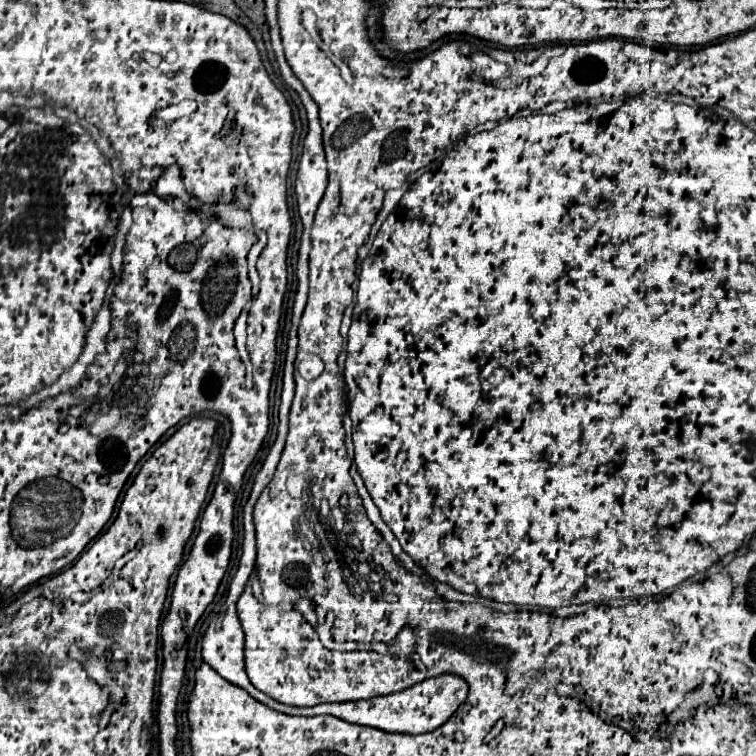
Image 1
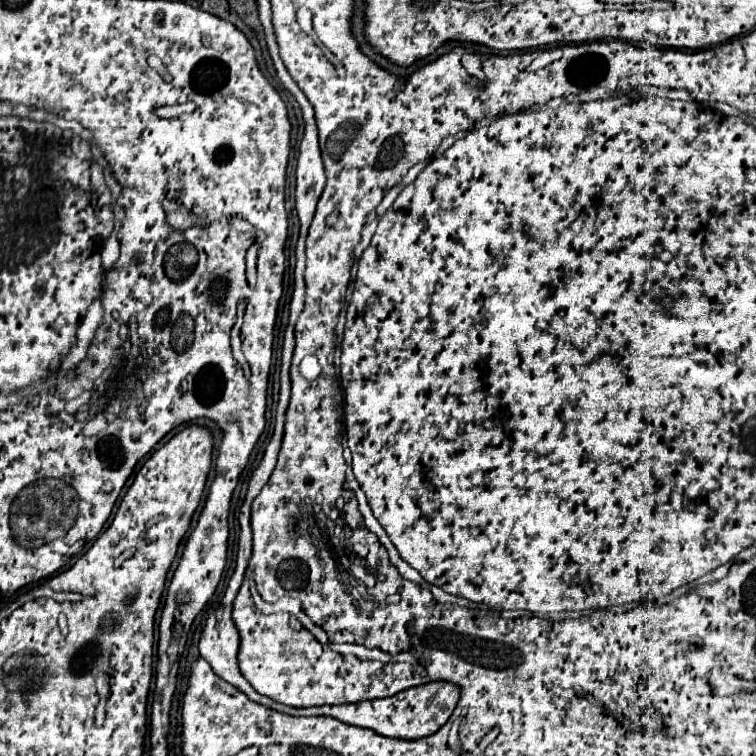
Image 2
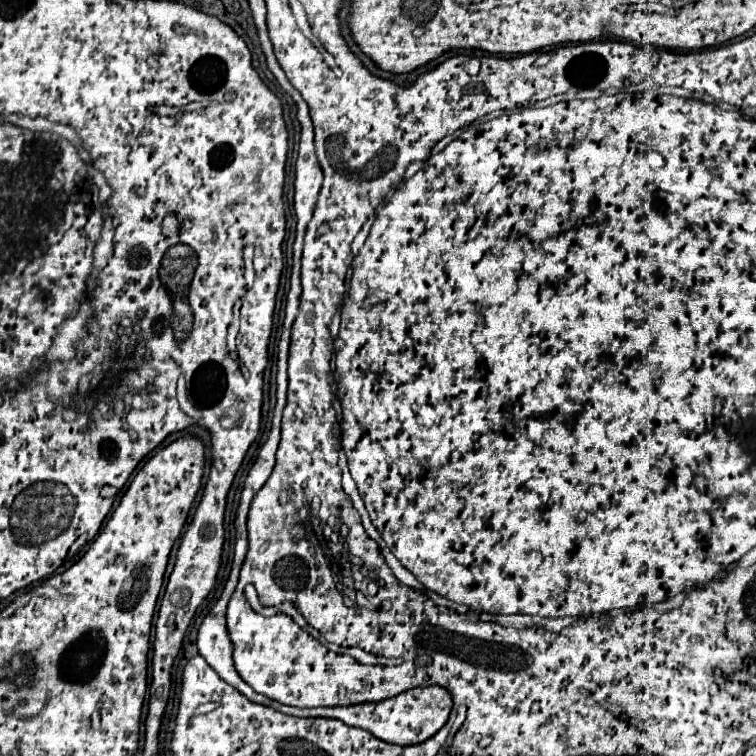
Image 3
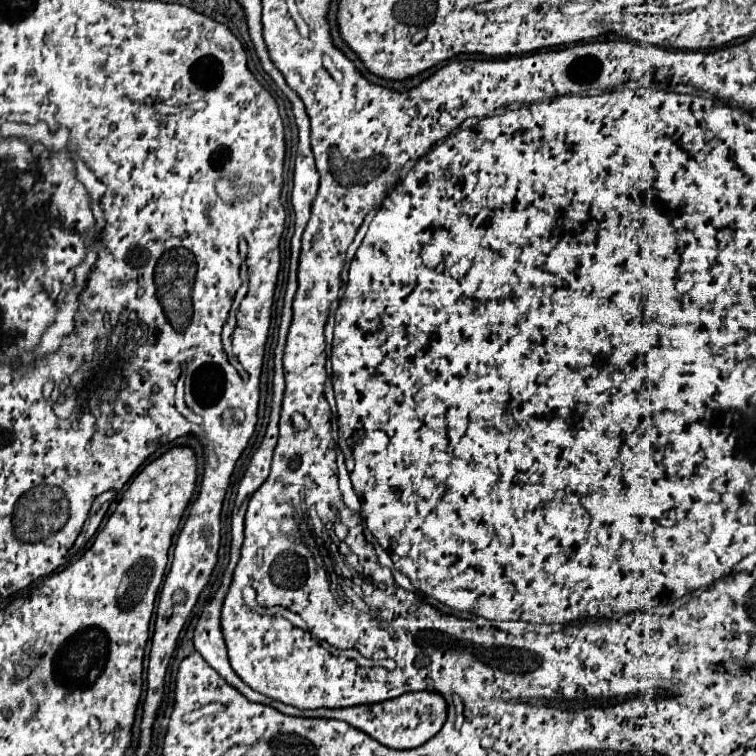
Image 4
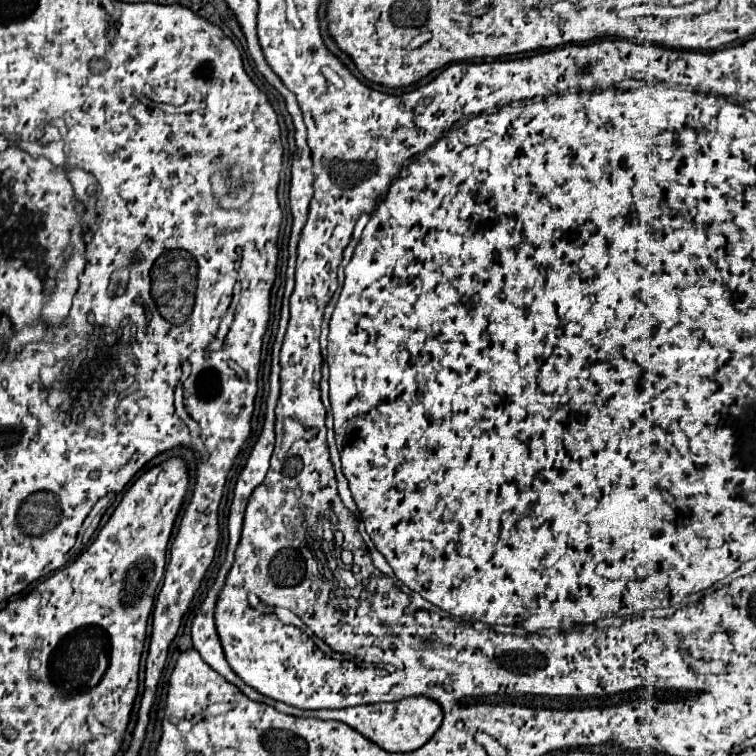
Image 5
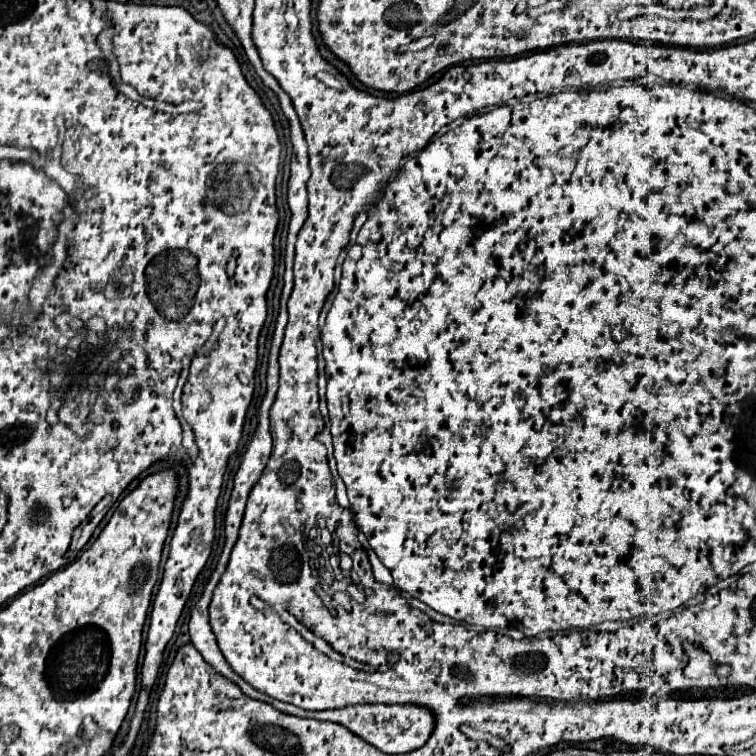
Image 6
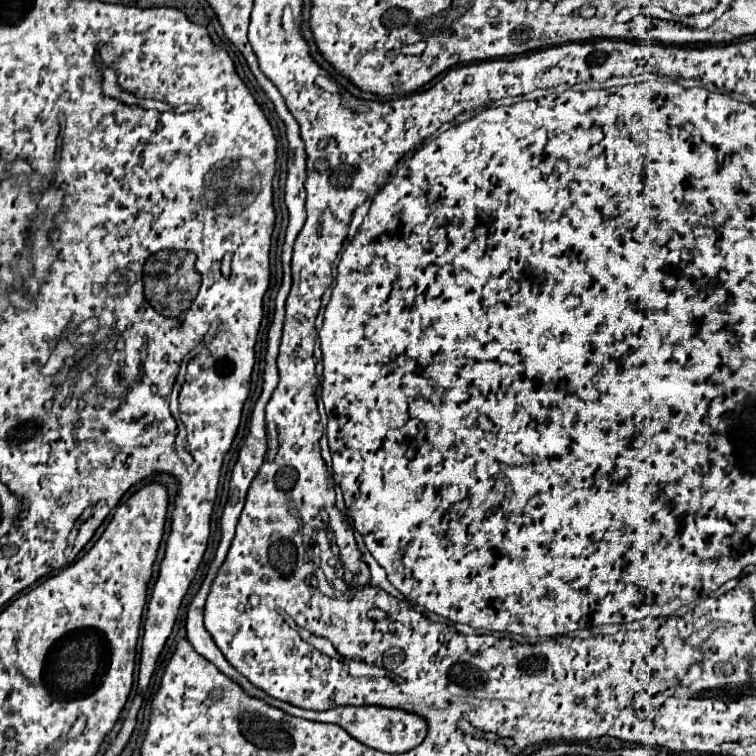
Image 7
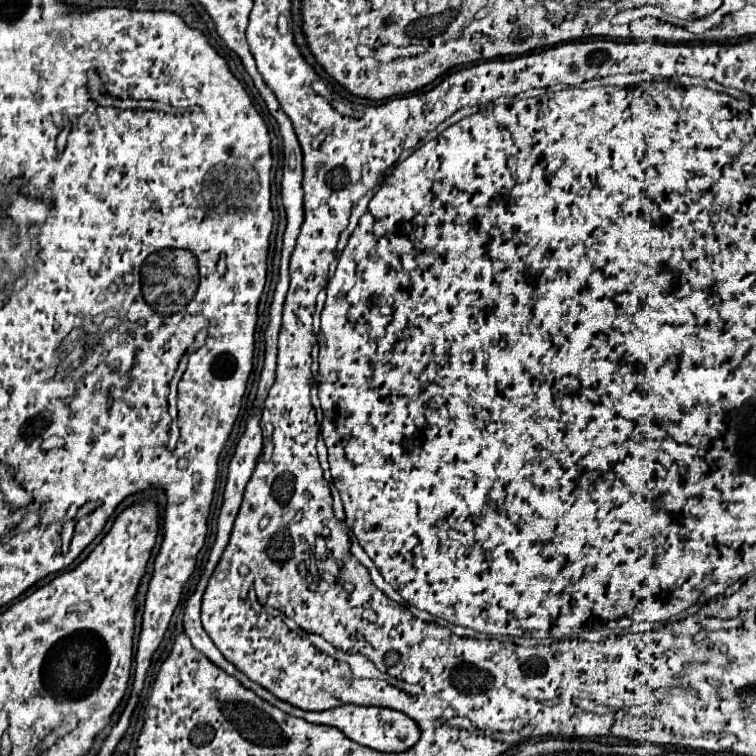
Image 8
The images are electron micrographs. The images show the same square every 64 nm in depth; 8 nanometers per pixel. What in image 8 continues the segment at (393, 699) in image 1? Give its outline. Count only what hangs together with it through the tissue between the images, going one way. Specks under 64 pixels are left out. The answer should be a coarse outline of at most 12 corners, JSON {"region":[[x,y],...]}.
{"region":[[338,706],[290,716],[336,726],[350,740],[380,752],[406,752],[420,726],[404,712]]}

